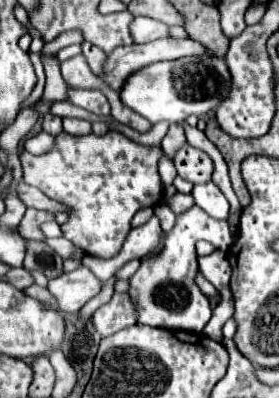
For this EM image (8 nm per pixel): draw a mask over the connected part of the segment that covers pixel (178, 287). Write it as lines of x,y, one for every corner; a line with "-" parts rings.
192,206
190,210
176,216
174,228
164,236
162,250
144,258
136,274
130,278
128,294
134,306
138,306
138,322
166,330
202,330
208,324
212,306
196,284
198,240
210,242
217,250
228,252
232,246
228,220
214,220
206,216
206,212
202,212
198,206

